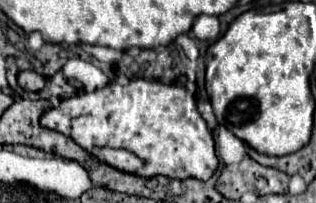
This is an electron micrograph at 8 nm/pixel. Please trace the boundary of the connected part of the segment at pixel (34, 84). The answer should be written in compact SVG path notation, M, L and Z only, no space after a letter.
M21 71L17 75L17 83L25 91L41 91L45 87L45 79L39 73L35 73L35 71Z

